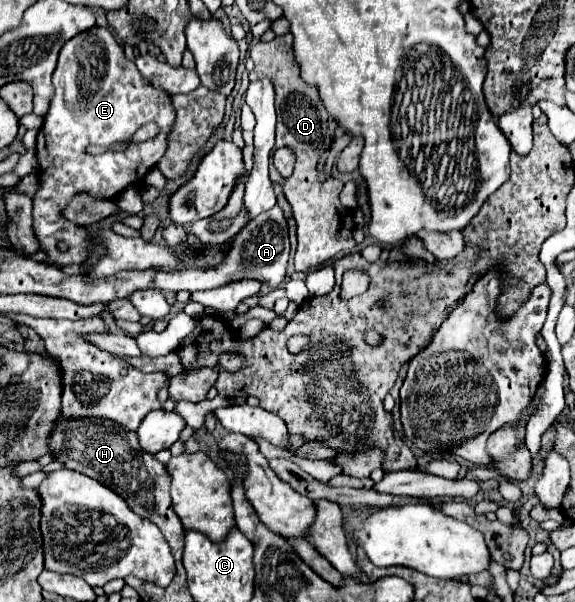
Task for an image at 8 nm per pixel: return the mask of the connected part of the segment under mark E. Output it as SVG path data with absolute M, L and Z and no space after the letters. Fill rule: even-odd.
M94 26L64 44L64 48L60 50L58 66L54 70L54 88L56 88L56 94L50 102L48 114L44 116L44 124L42 124L42 128L38 132L38 140L36 140L38 190L32 196L32 202L34 202L32 228L40 242L40 250L48 254L46 264L50 264L54 268L64 268L68 264L86 262L90 256L88 246L92 242L92 236L86 230L86 226L74 224L64 216L64 210L66 210L70 198L74 194L84 192L92 198L112 200L130 186L144 186L142 180L144 180L146 172L150 172L150 168L154 168L158 164L158 160L166 154L166 140L168 140L170 128L174 126L176 112L174 112L170 94L154 88L146 78L142 78L136 64L126 60L124 50L116 42L114 34L108 28L100 28L100 26ZM146 122L156 122L160 126L160 134L148 142L130 142L134 132ZM116 144L126 144L126 148L114 150L112 146L116 146ZM88 146L102 146L104 152L90 156L90 154L86 154ZM58 242L66 242L70 250L58 252Z

